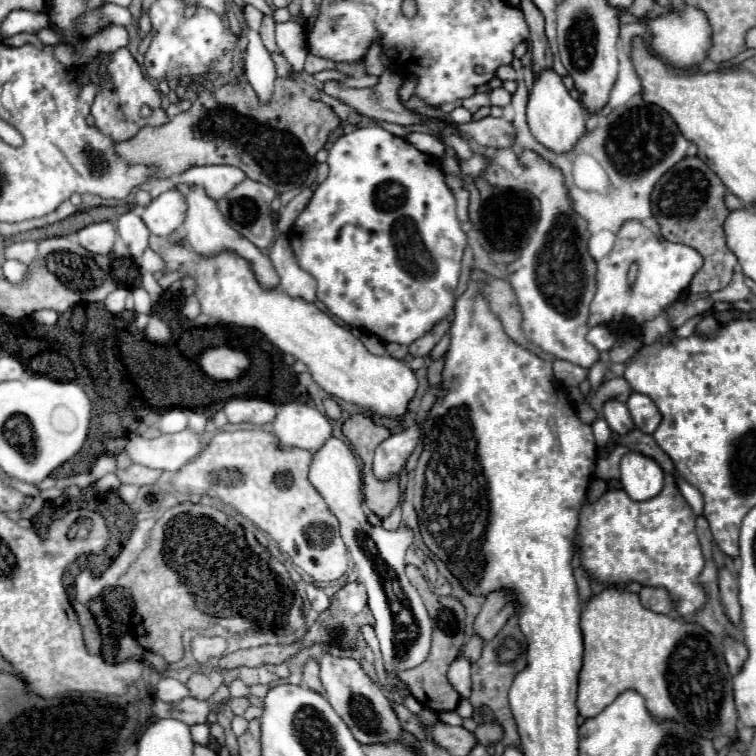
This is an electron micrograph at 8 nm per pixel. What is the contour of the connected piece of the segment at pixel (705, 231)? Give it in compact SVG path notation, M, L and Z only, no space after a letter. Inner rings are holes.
M698 156L684 158L682 162L678 162L656 182L652 192L652 212L660 224L662 236L670 242L686 244L698 250L704 258L704 266L690 282L690 292L696 294L712 294L728 286L738 264L736 256L726 246L724 236L724 220L730 214L724 204L726 192L728 190L722 180Z

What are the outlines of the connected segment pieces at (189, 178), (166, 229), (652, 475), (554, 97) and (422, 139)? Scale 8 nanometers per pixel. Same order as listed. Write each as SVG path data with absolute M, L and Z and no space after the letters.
M196 166L190 168L180 176L182 186L202 186L208 196L222 198L222 194L228 194L238 182L242 182L246 174L238 170L236 166Z
M172 188L160 194L156 200L152 200L146 208L142 208L140 218L144 220L144 224L152 234L168 236L184 224L184 212L186 202L182 192Z
M628 452L620 460L620 482L632 500L650 500L664 488L664 470L656 460Z
M552 68L542 70L542 74L538 74L534 78L534 84L532 84L532 90L530 90L530 96L528 96L526 116L528 116L528 126L534 134L534 138L554 152L572 150L574 144L586 132L582 104L570 96L570 92L566 90L566 86L562 82L562 76L558 76Z
M412 132L408 138L406 138L410 144L414 144L418 150L426 152L426 154L432 154L432 156L444 156L444 144L440 138L436 138L434 134L426 134L426 132Z

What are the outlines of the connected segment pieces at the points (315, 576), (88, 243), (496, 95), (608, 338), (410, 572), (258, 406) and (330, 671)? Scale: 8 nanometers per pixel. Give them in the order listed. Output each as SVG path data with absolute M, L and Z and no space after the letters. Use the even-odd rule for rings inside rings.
M220 432L196 460L174 472L172 488L222 500L268 532L278 548L292 558L294 566L312 576L312 580L330 582L344 576L348 550L342 542L338 520L308 482L310 458L314 458L314 452L282 446L270 432Z
M112 222L90 224L80 232L76 232L78 244L94 254L110 254L114 246L114 238L116 238L116 230Z
M494 88L494 90L490 90L488 94L490 94L492 106L506 106L506 104L510 104L510 100L512 100L512 96L510 96L504 88Z
M594 326L590 328L586 340L594 344L598 350L610 350L616 344L616 334L608 326Z
M406 566L406 576L412 582L412 586L418 588L418 592L420 592L424 604L426 604L426 610L428 610L430 618L434 620L434 632L432 632L432 650L430 650L428 658L420 666L398 674L398 678L406 684L406 688L410 690L410 694L424 708L434 710L434 712L456 710L456 706L460 702L460 694L448 682L446 672L448 672L448 666L460 656L460 650L462 650L462 644L464 644L464 618L466 618L464 604L460 600L456 600L456 598L448 598L448 600L444 600L444 606L442 606L440 600L438 600L438 596L432 590L428 590L428 582L422 576L420 568L416 568L416 566Z
M232 398L224 406L224 414L230 424L268 424L276 418L276 406L260 398Z
M322 654L320 658L320 680L326 692L328 702L336 710L336 714L346 722L354 738L362 744L378 744L378 742L394 742L402 734L402 726L392 710L390 700L382 694L380 686L372 682L372 678L364 672L362 664L354 658L340 658L332 654Z

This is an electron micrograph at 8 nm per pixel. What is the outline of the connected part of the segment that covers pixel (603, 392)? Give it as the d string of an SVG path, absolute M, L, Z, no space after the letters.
M612 378L612 380L606 380L606 382L598 388L598 392L596 392L592 398L588 398L588 402L590 402L590 406L592 406L596 412L600 412L600 410L602 410L602 404L604 404L606 400L616 398L616 400L620 400L620 402L626 402L632 392L634 392L632 386L630 386L624 378Z

